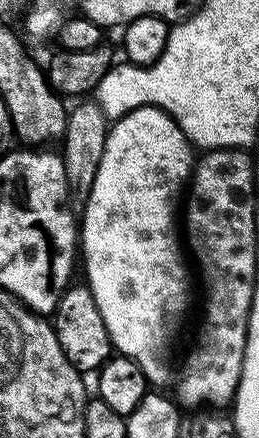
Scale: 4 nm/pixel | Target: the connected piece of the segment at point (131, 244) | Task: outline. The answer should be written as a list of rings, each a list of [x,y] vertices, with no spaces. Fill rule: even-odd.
[[[167,112],[154,116],[154,120],[150,120],[150,116],[142,116],[142,120],[130,120],[130,124],[126,124],[126,117],[120,116],[117,121],[122,123],[122,132],[126,132],[126,140],[130,140],[130,144],[122,140],[122,148],[126,148],[126,152],[118,152],[118,148],[114,148],[106,160],[100,158],[102,172],[96,170],[98,184],[92,182],[91,186],[94,200],[88,197],[85,204],[90,207],[90,216],[84,212],[80,216],[80,256],[82,260],[90,256],[90,269],[84,272],[84,279],[94,295],[113,351],[127,356],[129,363],[136,366],[147,381],[153,382],[166,376],[170,335],[190,296],[186,264],[177,252],[180,236],[174,233],[174,199],[191,179],[196,152],[190,139]]]

